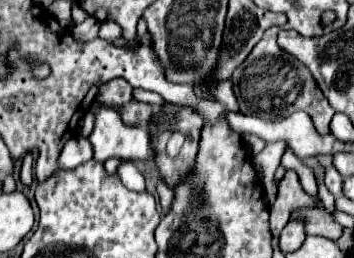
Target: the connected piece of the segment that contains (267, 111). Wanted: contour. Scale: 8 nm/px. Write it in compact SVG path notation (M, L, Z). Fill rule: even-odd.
M278 26L269 28L263 34L263 38L259 40L259 44L253 48L253 52L247 56L247 60L233 72L233 78L231 78L233 92L237 96L241 112L249 114L249 116L261 116L261 118L275 120L275 118L287 114L287 110L283 110L283 108L301 108L303 112L307 112L313 118L315 128L321 134L329 134L329 122L331 122L335 110L329 106L325 94L319 90L319 86L317 86L315 78L311 76L311 72L307 70L307 66L303 66L303 62L297 62L295 56L291 56L279 48L279 44L277 44L279 30L283 30L283 28Z

